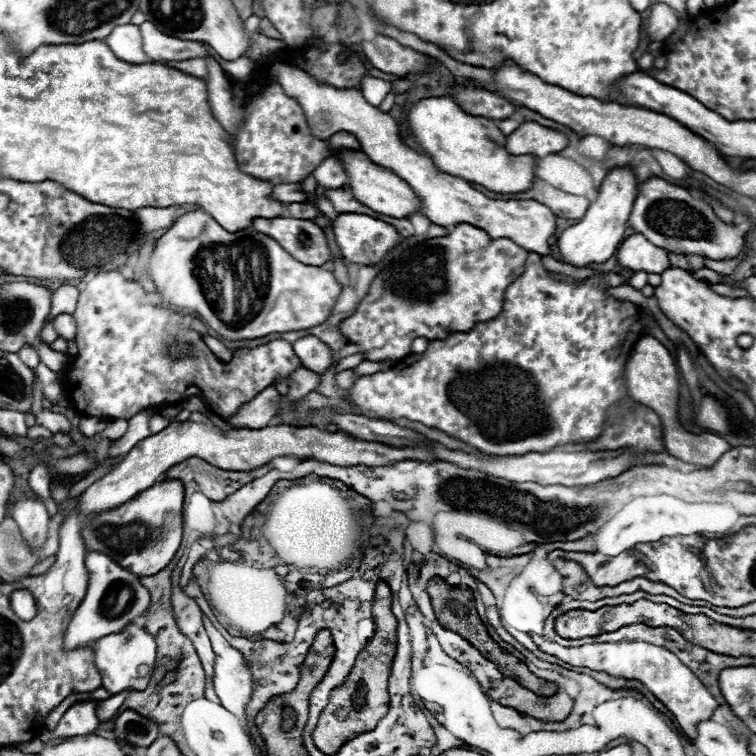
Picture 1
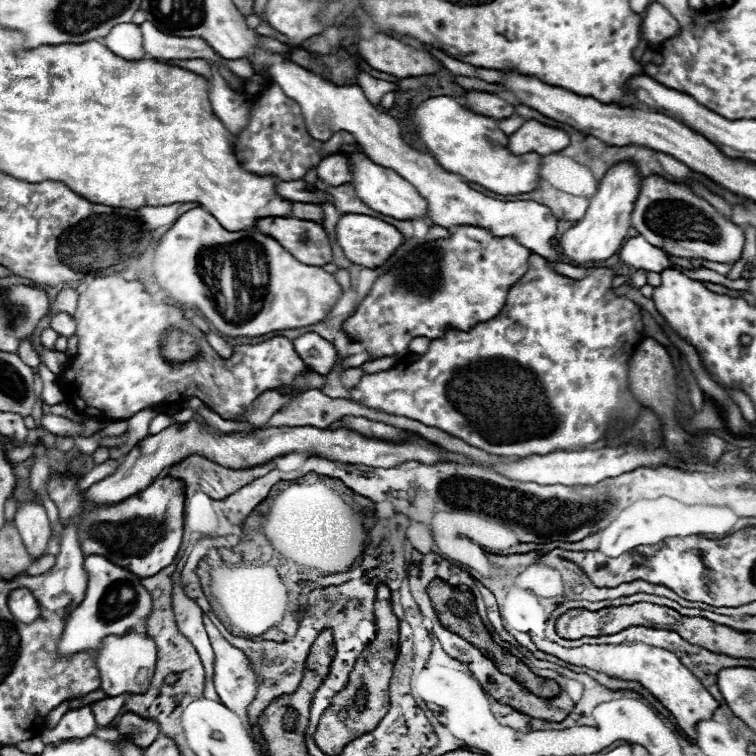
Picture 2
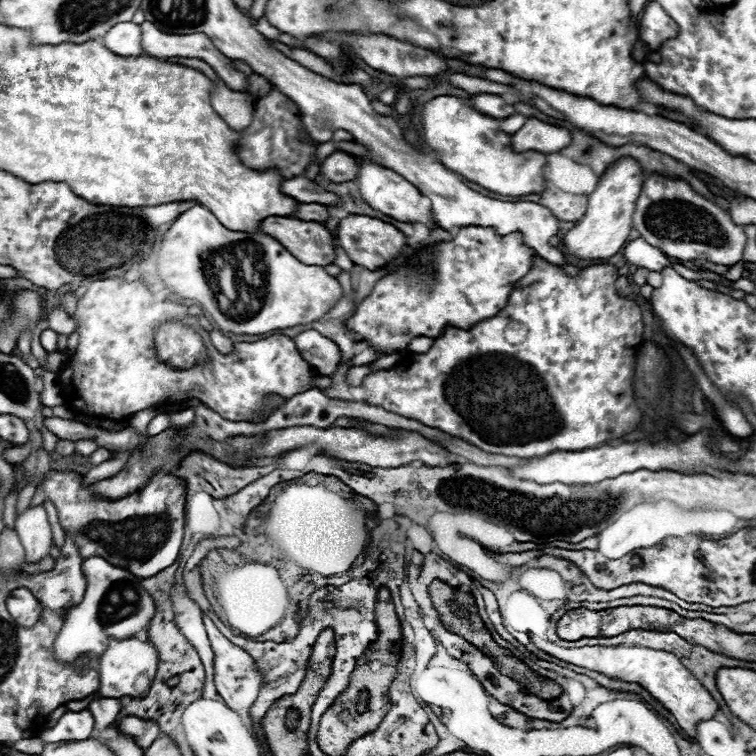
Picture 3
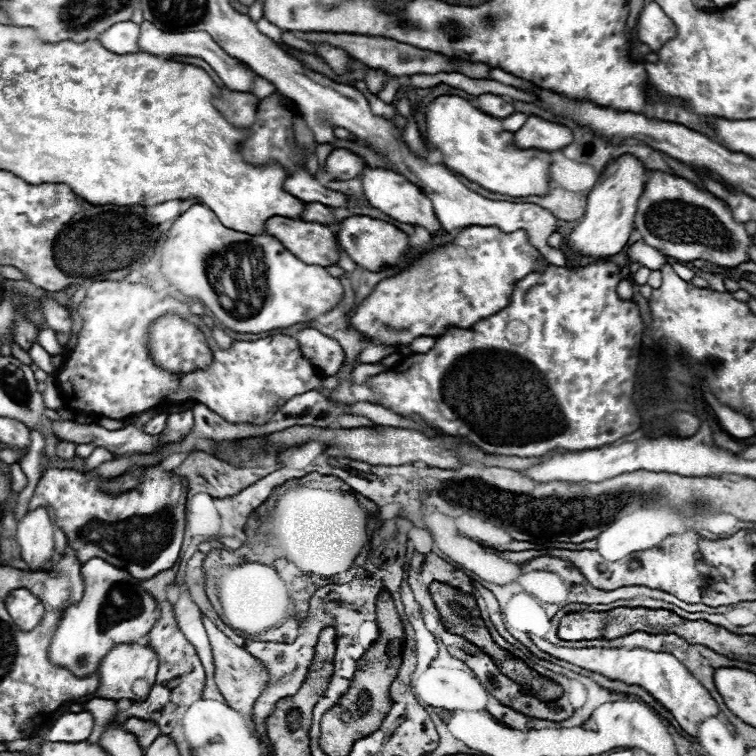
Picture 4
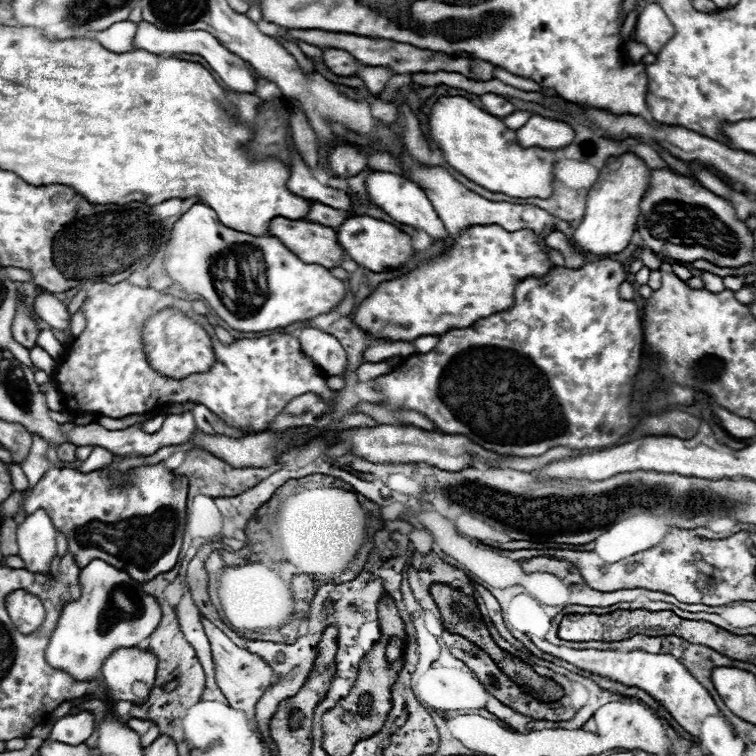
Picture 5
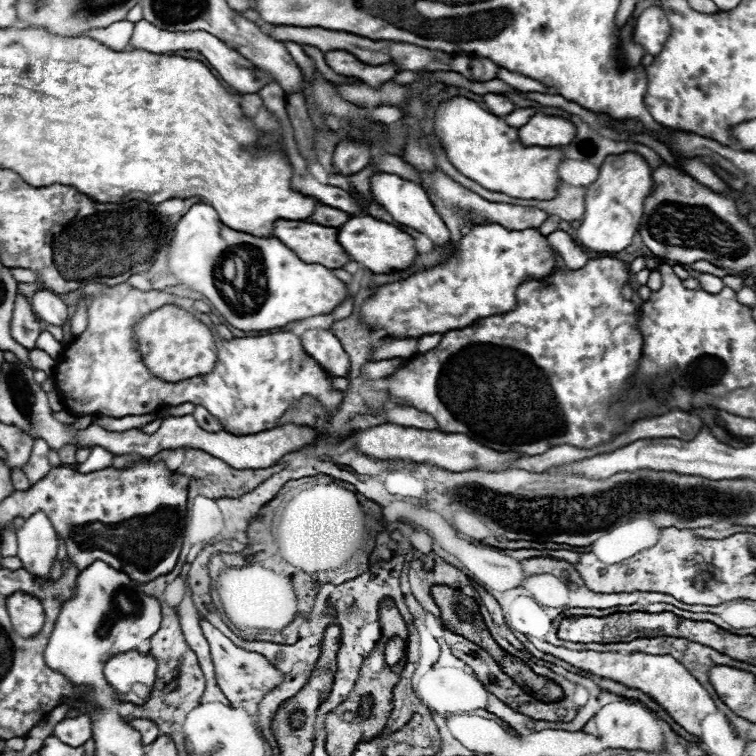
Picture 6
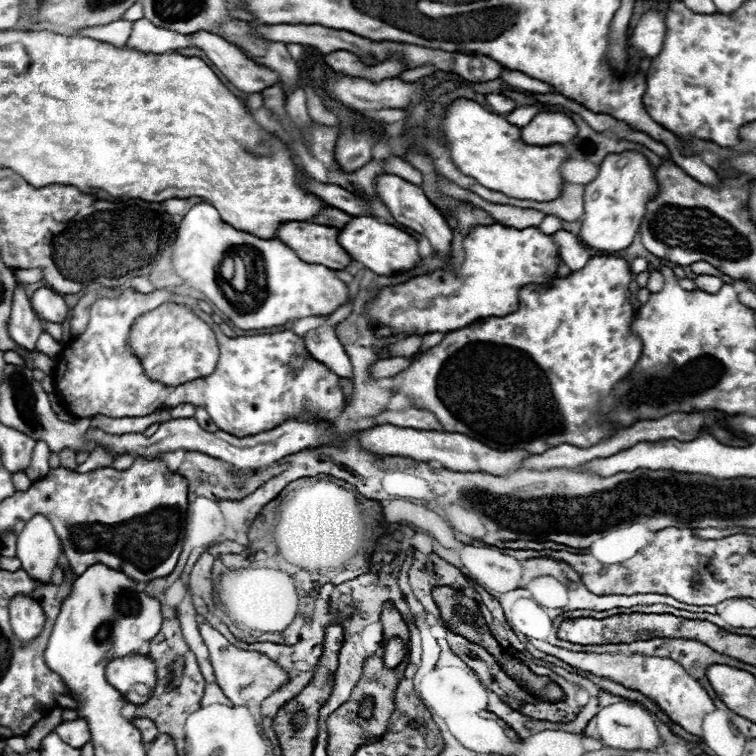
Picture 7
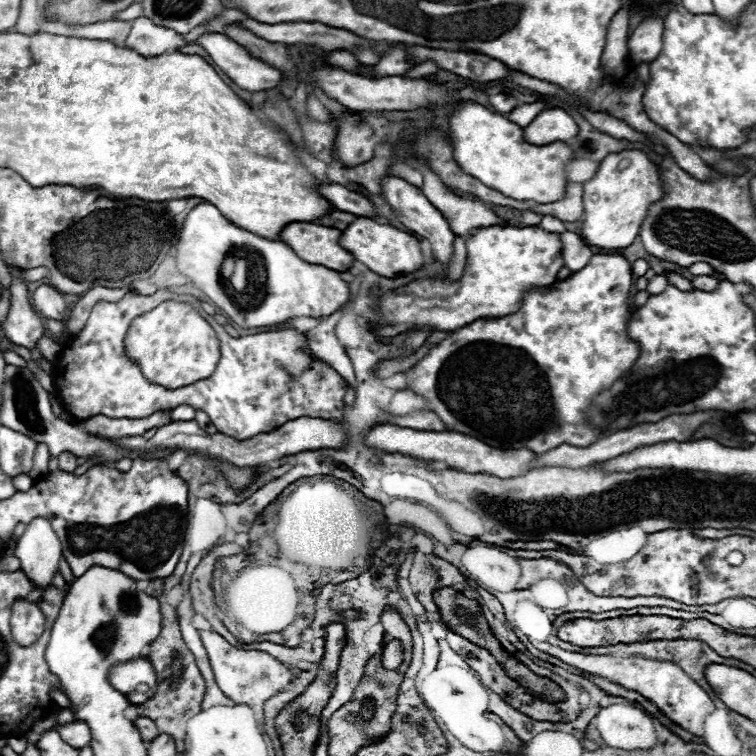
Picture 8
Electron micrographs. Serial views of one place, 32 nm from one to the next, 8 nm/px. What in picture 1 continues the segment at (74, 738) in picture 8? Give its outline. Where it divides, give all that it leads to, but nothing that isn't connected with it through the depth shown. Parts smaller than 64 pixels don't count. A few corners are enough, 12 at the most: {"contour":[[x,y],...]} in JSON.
{"contour":[[94,702],[70,706],[54,730],[54,738],[88,736],[98,728]]}

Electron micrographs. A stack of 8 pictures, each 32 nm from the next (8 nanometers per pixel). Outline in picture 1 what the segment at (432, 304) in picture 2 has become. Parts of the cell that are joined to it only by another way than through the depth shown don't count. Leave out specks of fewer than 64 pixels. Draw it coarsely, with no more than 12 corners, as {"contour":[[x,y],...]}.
{"contour":[[456,226],[396,248],[340,324],[370,362],[496,318],[528,250]]}

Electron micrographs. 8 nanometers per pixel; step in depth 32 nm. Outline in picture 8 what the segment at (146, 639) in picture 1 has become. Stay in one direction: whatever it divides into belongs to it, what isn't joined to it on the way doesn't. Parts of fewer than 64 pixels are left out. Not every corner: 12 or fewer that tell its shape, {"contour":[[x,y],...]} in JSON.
{"contour":[[136,658],[110,670],[110,684],[132,704],[150,700],[154,666]]}

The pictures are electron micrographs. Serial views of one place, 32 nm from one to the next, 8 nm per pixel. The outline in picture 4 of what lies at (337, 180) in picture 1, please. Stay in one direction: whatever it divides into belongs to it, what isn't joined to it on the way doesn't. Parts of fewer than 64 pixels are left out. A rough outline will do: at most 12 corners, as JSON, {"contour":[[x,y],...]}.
{"contour":[[346,148],[332,150],[326,172],[334,180],[358,176],[364,158]]}

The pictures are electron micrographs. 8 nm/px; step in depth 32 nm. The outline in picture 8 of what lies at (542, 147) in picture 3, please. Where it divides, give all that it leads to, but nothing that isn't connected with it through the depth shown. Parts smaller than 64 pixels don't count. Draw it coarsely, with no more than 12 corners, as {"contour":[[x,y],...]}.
{"contour":[[562,108],[540,112],[526,128],[530,144],[568,142],[578,124]]}

